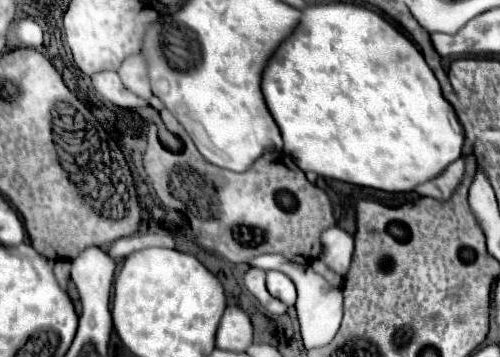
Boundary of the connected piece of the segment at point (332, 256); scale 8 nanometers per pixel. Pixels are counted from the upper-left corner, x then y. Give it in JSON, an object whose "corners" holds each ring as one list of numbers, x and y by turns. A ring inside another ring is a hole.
{"corners":[[334,225,334,227,328,227,326,231,322,231,320,241,322,241,320,259,332,271,336,271,338,275,344,275,350,267,350,257,354,253,354,237,348,231,344,231,342,227]]}

